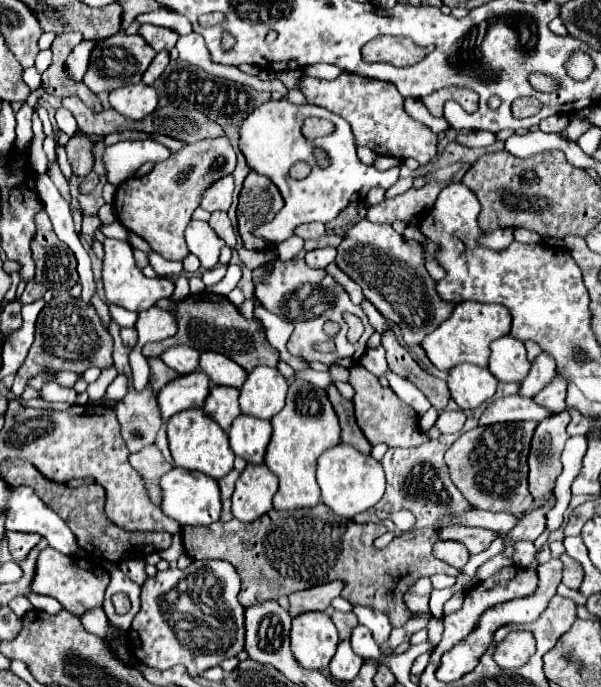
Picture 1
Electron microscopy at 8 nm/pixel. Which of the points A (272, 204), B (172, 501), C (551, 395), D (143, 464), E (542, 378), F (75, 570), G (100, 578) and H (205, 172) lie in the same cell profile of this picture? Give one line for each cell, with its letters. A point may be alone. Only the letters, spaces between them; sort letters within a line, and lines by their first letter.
A
B
C
D
E
F G
H

